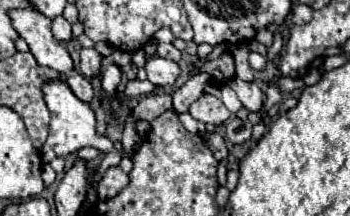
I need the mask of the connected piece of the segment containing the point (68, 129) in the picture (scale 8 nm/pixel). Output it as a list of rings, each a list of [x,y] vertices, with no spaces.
[[[50,81],[48,85],[44,85],[44,101],[50,109],[52,121],[50,121],[50,131],[48,131],[48,141],[44,143],[44,147],[40,149],[42,161],[50,163],[56,157],[68,157],[72,153],[76,153],[82,147],[94,147],[102,153],[108,153],[112,149],[112,141],[104,135],[98,135],[94,129],[94,113],[90,109],[88,103],[80,101],[66,83],[62,81]]]

